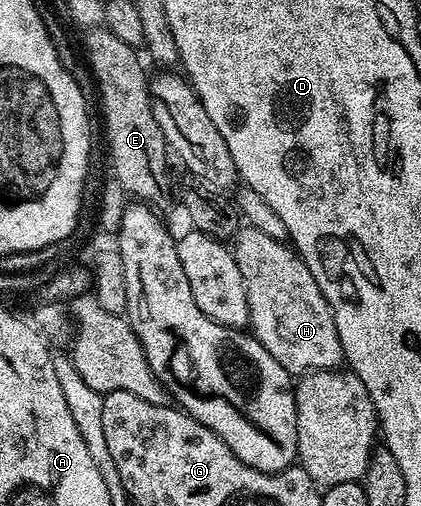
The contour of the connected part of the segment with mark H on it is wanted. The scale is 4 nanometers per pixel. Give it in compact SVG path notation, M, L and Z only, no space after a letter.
M244 225L233 238L233 253L249 300L250 333L293 376L312 370L333 370L344 361L333 312L313 280L313 272L286 241L273 239L251 225Z

